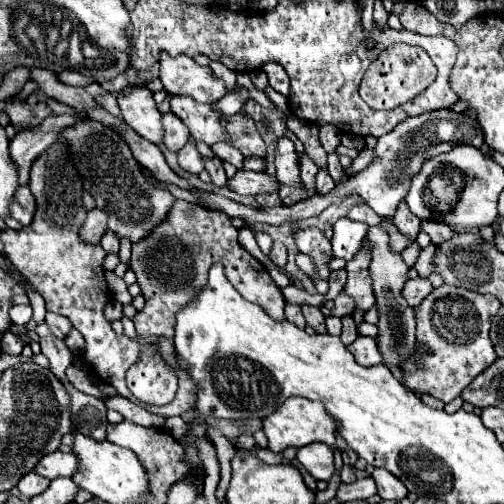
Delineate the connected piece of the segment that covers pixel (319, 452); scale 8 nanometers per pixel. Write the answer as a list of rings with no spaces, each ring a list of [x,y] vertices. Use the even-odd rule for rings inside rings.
[[[310,443],[306,447],[300,447],[296,459],[318,481],[320,479],[330,481],[330,477],[336,471],[336,467],[334,467],[334,449],[328,447],[326,443]]]

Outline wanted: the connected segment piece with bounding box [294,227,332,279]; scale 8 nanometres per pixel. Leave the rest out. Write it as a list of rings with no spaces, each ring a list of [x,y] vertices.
[[[306,227],[306,229],[296,229],[294,231],[296,237],[296,245],[302,253],[310,255],[314,259],[314,263],[318,265],[318,273],[322,279],[328,279],[330,269],[328,269],[328,259],[326,255],[332,255],[332,247],[330,241],[322,235],[322,231],[314,229],[314,227]]]

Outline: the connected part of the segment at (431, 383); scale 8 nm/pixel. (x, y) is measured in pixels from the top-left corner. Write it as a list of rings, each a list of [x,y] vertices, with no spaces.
[[[442,285],[416,307],[416,337],[420,343],[420,363],[402,365],[406,387],[412,393],[428,393],[444,403],[456,399],[462,389],[496,361],[490,341],[490,323],[500,309],[494,295],[482,295],[462,287]]]

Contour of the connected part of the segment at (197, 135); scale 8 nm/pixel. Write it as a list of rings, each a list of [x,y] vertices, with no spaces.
[[[172,97],[170,101],[172,113],[176,113],[184,125],[190,129],[190,135],[196,141],[202,141],[206,145],[214,145],[214,143],[228,143],[236,149],[242,151],[244,157],[266,157],[268,149],[266,143],[262,139],[262,131],[258,127],[258,123],[248,115],[248,113],[236,113],[236,115],[224,115],[222,111],[216,109],[216,103],[196,103],[192,97]]]

